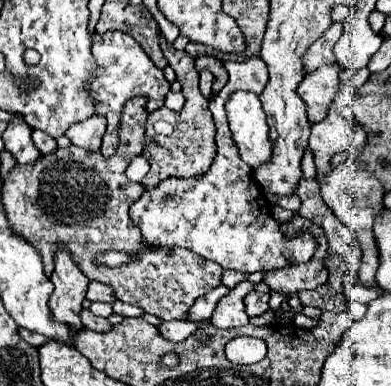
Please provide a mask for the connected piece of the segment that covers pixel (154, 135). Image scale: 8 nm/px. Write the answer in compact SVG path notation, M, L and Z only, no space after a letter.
M161 38L161 50L163 50L169 66L175 70L177 80L183 86L185 106L179 112L173 112L173 110L167 110L165 106L161 106L159 110L151 112L147 118L147 144L143 148L143 156L149 160L151 170L149 170L147 178L141 180L141 184L145 188L151 188L171 176L197 178L209 170L209 166L215 158L215 152L217 152L215 124L213 124L213 116L209 112L209 100L205 100L199 92L199 74L195 72L195 66L193 66L195 60L189 54L175 50L171 44L165 42L165 38Z

